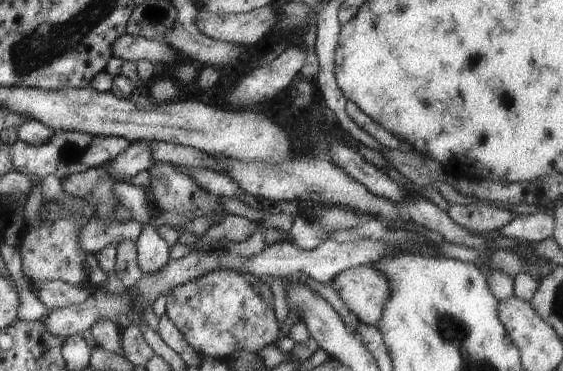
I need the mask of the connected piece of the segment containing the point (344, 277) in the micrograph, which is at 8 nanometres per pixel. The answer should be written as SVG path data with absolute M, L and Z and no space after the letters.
M360 265L338 273L330 284L344 305L358 318L358 322L368 326L378 325L392 285L388 283L388 277L384 277L384 273L380 273L372 265Z

